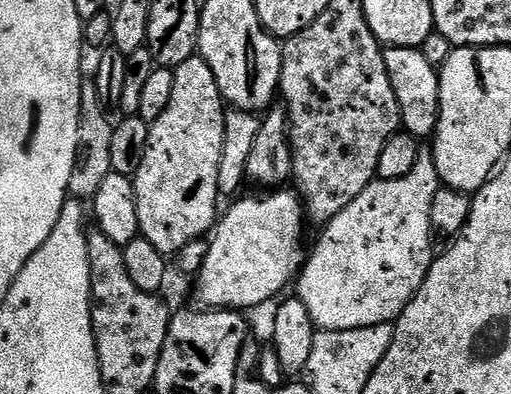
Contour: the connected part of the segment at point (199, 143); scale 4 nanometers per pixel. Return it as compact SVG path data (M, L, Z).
M192 57L174 68L173 93L165 113L150 124L144 160L133 176L137 197L139 234L148 239L164 255L171 257L195 239L204 238L217 222L215 206L221 202L217 185L217 169L221 165L221 149L225 145L225 100L213 77L213 69L201 57Z

